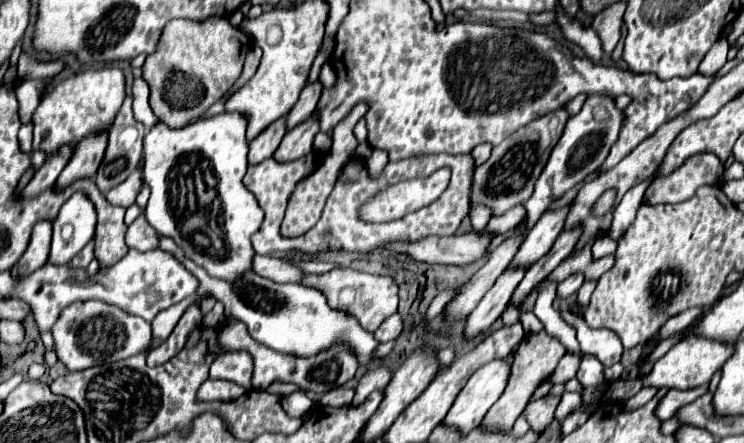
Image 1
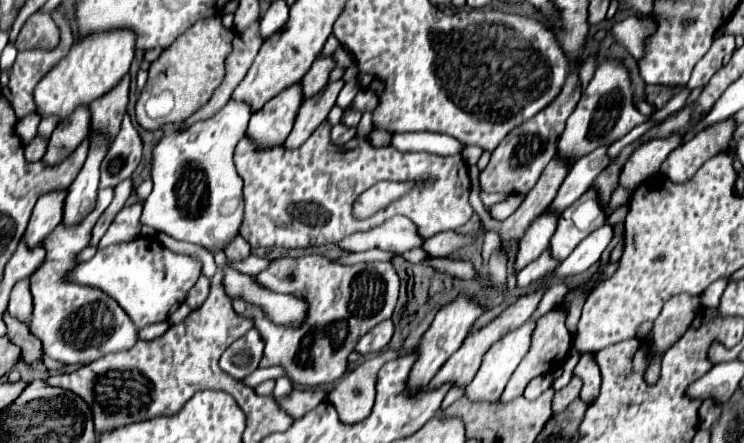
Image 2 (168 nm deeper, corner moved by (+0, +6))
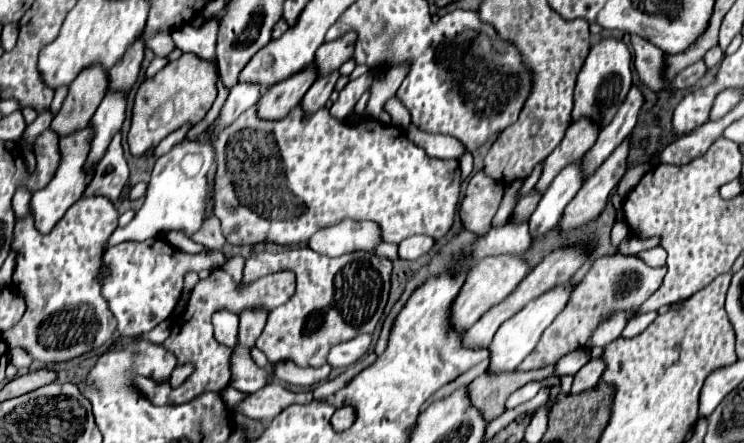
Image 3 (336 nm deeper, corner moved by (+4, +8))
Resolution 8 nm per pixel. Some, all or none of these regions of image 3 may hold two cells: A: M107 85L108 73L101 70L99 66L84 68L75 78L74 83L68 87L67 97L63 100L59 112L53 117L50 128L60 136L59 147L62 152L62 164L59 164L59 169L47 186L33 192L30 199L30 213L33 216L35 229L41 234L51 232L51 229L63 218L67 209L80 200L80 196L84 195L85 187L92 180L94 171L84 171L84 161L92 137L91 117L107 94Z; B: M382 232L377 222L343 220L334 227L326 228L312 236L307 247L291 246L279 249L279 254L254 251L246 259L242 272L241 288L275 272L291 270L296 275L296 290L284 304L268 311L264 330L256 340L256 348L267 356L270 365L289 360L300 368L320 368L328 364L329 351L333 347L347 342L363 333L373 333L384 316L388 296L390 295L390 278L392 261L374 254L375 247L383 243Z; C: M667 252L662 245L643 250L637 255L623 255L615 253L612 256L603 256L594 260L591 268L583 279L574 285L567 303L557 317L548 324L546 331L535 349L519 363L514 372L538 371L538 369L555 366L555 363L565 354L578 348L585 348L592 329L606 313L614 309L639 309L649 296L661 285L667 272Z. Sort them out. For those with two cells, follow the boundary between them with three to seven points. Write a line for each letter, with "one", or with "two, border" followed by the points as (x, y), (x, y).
A: two, border (89, 127), (74, 132), (60, 137)
B: two, border (307, 247), (323, 255), (330, 256), (338, 256), (342, 253), (359, 249), (373, 251)
C: two, border (635, 256), (653, 267), (665, 265)

